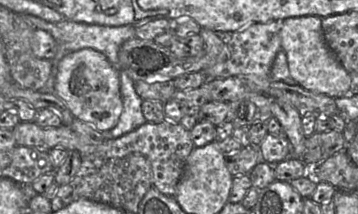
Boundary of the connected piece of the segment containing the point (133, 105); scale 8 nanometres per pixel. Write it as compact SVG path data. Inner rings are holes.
M121 70L119 71L119 79L123 111L114 128L101 132L105 139L121 137L147 122L142 113L143 99L135 90L135 82Z

